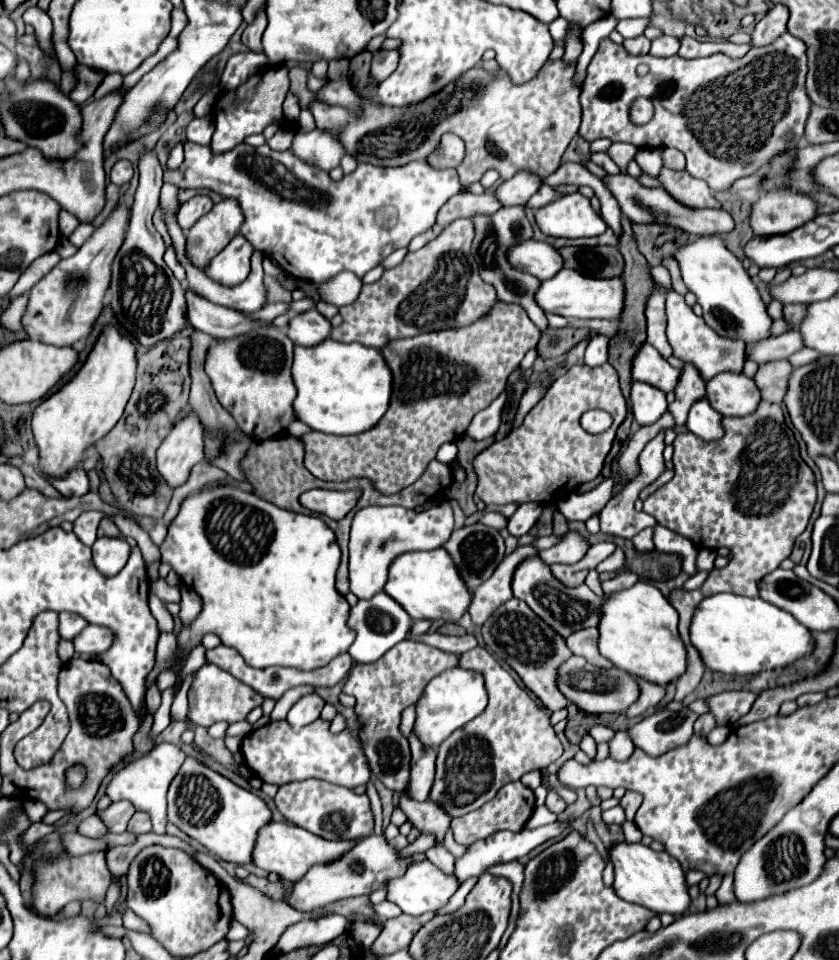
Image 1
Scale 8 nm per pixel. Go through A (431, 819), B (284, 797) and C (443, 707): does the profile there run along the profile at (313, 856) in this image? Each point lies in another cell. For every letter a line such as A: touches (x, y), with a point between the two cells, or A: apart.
A: apart
B: touches (315, 834)
C: apart

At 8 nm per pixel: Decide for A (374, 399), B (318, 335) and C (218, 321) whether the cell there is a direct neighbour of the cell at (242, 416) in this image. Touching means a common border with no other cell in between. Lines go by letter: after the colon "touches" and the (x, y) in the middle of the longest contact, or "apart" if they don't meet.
A: touches (293, 383)
B: touches (289, 338)
C: touches (239, 334)

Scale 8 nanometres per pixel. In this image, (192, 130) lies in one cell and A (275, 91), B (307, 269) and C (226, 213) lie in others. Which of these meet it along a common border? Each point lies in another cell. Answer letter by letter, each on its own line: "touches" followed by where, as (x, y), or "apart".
A: touches (213, 130)
B: touches (197, 143)
C: apart

